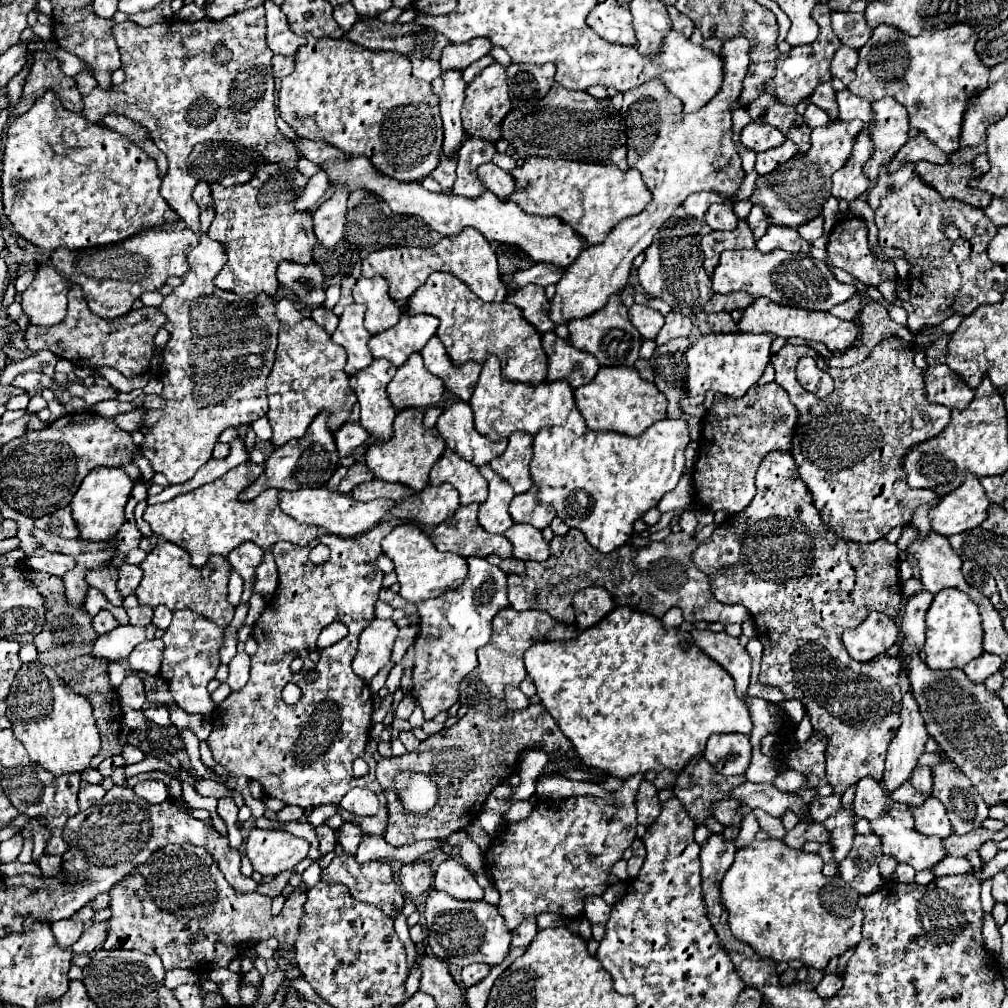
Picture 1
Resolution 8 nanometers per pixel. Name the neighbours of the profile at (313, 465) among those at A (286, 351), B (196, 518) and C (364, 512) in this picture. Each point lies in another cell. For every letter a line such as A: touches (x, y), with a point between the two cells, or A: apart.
A: touches (308, 426)
B: touches (251, 484)
C: touches (301, 488)

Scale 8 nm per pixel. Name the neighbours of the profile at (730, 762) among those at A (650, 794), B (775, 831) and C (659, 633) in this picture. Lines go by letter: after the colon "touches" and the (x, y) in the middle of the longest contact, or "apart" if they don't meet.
A: apart
B: apart
C: touches (723, 732)

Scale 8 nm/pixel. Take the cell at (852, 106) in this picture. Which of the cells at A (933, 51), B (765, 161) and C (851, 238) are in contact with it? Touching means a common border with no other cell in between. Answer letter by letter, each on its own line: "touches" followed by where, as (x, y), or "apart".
A: touches (857, 95)
B: apart
C: apart

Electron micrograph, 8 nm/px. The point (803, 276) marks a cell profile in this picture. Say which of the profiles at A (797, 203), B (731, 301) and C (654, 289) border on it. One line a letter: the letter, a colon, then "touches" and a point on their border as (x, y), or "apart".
A: apart
B: touches (736, 291)
C: touches (711, 285)

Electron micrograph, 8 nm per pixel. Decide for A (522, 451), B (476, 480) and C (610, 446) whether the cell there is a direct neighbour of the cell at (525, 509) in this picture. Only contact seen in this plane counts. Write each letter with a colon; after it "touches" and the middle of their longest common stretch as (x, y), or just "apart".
A: touches (525, 491)
B: apart
C: touches (544, 503)

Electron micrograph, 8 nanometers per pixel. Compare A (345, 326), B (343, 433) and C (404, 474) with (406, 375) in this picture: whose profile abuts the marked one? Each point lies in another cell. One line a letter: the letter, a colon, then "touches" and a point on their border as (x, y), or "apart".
A: apart
B: apart
C: touches (411, 407)

